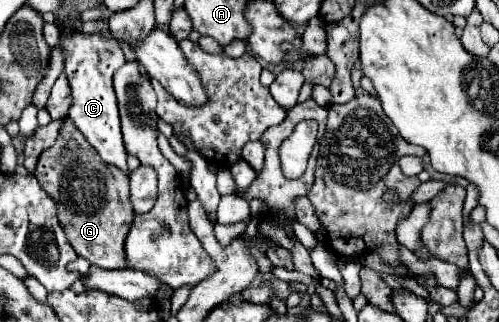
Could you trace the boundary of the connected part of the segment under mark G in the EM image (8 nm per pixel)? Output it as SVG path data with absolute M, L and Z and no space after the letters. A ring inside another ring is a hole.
M69 117L63 119L61 133L53 147L41 153L35 177L39 185L57 201L61 227L77 255L83 255L89 263L101 269L127 267L123 241L125 233L129 233L129 223L133 221L133 209L129 205L129 177L125 177L121 169L101 161L101 157L97 157L97 151L87 143L83 133L73 125ZM65 137L75 137L81 145L81 153L77 153L77 159L65 157L65 161L57 161L57 153L61 153Z

